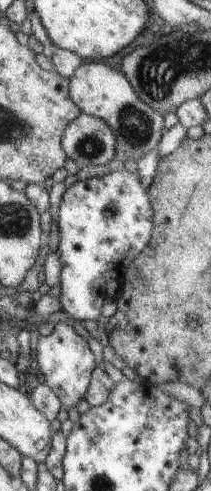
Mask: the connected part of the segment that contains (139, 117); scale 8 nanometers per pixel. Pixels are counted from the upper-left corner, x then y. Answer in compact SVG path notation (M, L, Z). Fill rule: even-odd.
M100 61L83 62L69 78L69 96L80 107L81 113L102 119L116 133L116 159L123 163L138 163L144 153L156 149L165 132L163 116L152 106L146 105L125 73L112 69Z

